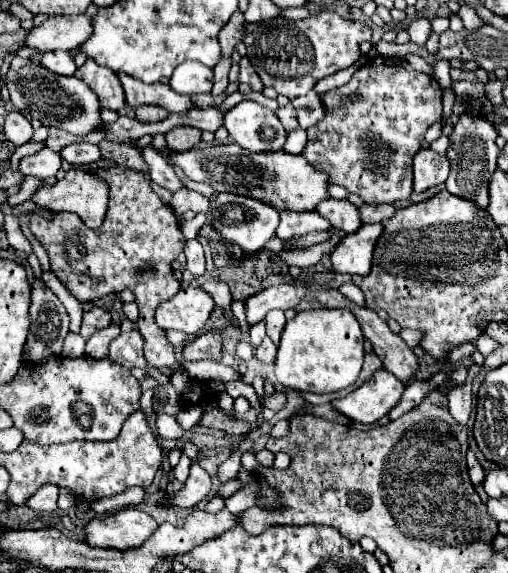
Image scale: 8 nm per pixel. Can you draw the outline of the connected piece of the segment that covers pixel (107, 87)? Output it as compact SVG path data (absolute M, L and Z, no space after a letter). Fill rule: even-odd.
M87 59L85 65L81 65L75 73L81 81L85 81L101 101L103 109L121 111L125 107L125 93L121 91L121 83L117 79L117 73L109 71L109 67L101 67L93 63L93 59Z

